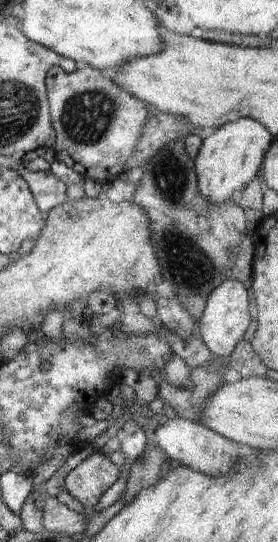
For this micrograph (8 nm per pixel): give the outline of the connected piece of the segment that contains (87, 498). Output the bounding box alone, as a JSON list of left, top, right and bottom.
[65,452,119,508]

